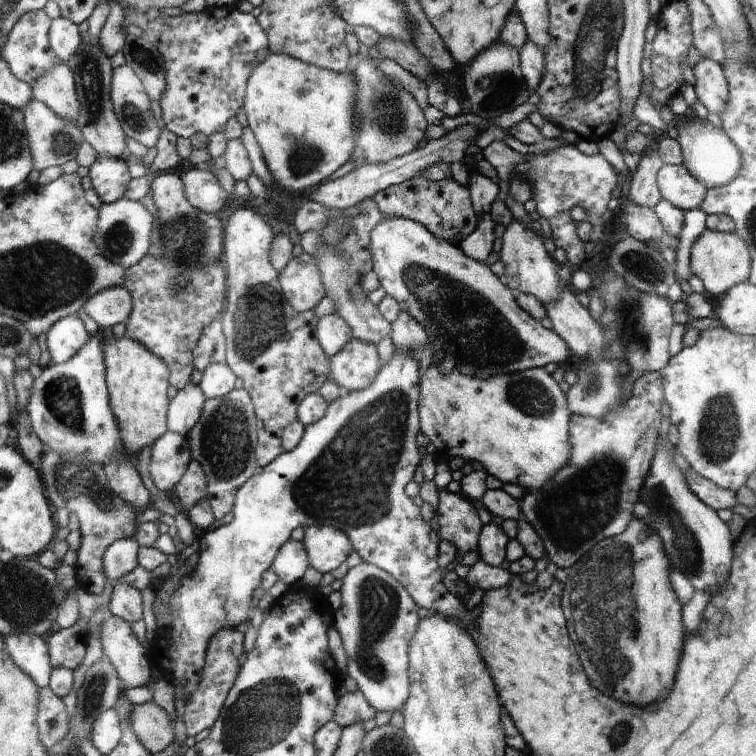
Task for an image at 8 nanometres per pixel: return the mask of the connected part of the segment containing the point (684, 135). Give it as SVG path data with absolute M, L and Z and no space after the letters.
M673 113L673 118L669 121L676 122L674 125L674 128L677 130L678 138L676 139L677 142L681 145L681 150L683 153L683 166L690 170L690 172L693 174L694 177L698 178L700 182L702 182L704 185L707 187L724 187L727 186L732 180L736 179L736 176L740 173L741 170L741 163L742 163L742 158L740 155L740 152L738 151L738 148L732 143L732 140L723 132L722 129L715 128L712 124L710 124L706 120L696 120L696 122L689 122L688 124L686 123L687 118L686 116L682 116L682 121L680 122L678 118L681 116L676 116L676 114Z

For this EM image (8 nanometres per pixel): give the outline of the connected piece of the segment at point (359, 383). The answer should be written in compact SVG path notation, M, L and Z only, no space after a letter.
M355 338L329 358L331 378L336 385L349 392L367 388L380 368L380 358L374 344Z

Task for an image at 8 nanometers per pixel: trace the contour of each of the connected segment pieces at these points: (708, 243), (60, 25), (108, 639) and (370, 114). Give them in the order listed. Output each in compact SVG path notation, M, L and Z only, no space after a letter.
M706 230L691 249L691 270L702 280L706 292L716 298L724 298L733 287L748 281L751 274L752 257L750 248L738 233L725 233Z
M63 17L56 18L52 24L50 46L60 61L68 61L83 42L78 28L78 25Z
M111 615L101 631L103 655L114 666L125 688L148 686L150 668L144 648L136 640L128 622Z
M359 54L355 70L359 86L357 99L357 144L354 159L358 165L388 163L415 151L416 144L426 136L426 118L416 106L416 100L395 80L379 70L379 62Z

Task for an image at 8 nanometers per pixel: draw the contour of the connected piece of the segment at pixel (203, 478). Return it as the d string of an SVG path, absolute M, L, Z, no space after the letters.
M193 459L189 463L182 479L176 484L176 494L186 511L190 511L196 503L207 497L207 476L202 466Z

